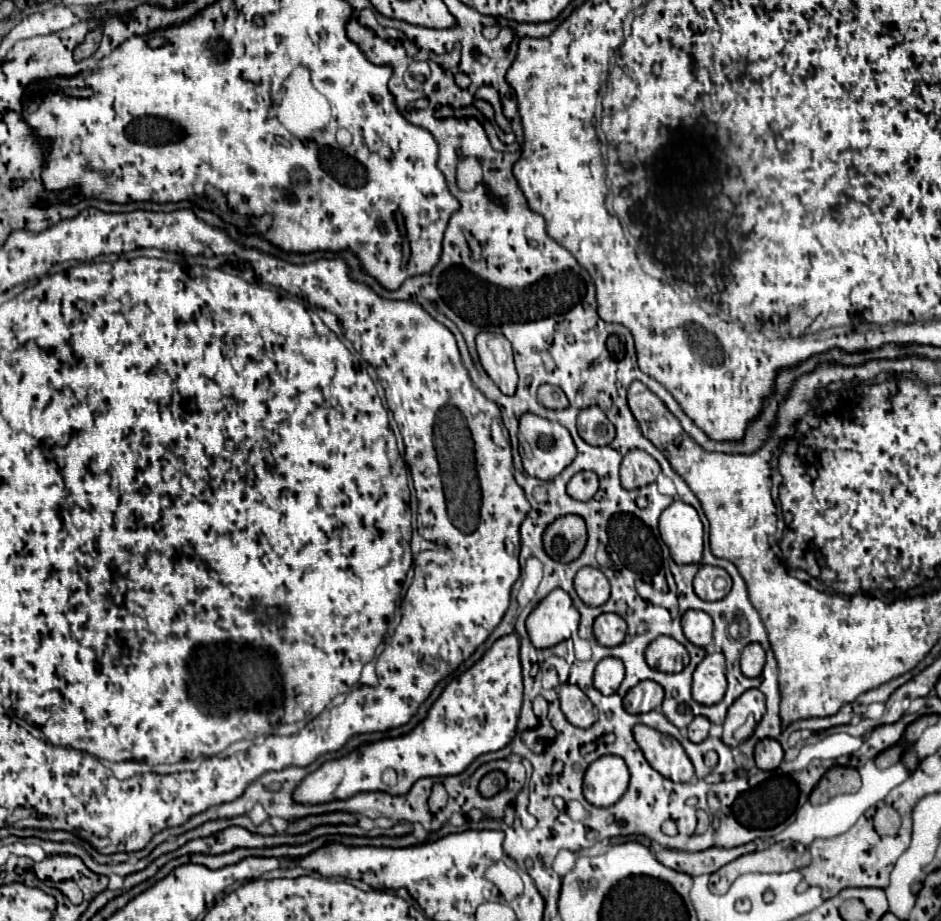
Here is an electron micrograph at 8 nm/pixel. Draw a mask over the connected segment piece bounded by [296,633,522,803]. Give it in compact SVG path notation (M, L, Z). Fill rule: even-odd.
M514 633L500 637L474 667L446 685L442 695L428 709L428 715L410 733L360 745L354 753L342 759L326 761L320 769L304 777L300 787L296 787L296 801L326 803L332 799L348 799L362 791L404 795L414 781L422 777L458 775L478 755L502 749L516 731L522 707L522 667L518 647L520 643ZM386 769L398 773L398 783L394 787L382 783L382 773Z

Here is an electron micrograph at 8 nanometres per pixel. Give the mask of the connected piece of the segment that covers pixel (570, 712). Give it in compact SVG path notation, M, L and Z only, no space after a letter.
M564 683L560 689L560 705L566 719L576 727L590 727L596 721L596 709L578 685Z

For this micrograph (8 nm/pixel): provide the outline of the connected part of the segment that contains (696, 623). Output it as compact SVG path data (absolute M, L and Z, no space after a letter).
M688 609L682 615L682 629L684 635L698 647L706 647L712 641L712 617L704 611L696 611L696 609Z

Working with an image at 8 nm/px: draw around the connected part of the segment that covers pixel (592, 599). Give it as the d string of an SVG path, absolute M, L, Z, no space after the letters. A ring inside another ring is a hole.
M582 567L576 573L574 589L580 595L580 599L592 607L604 605L610 599L610 583L606 575L594 567Z

